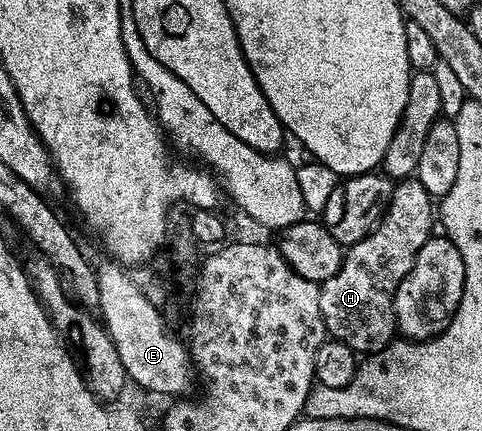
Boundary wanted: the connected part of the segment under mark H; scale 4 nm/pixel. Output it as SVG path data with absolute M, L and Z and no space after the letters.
M412 177L395 183L395 192L391 204L383 213L383 220L375 226L375 231L352 247L346 248L341 269L329 281L319 284L321 297L321 317L327 326L327 334L332 339L349 345L356 353L374 353L385 349L396 338L395 294L397 285L413 269L421 245L429 241L437 227L437 207L430 193L419 180Z

